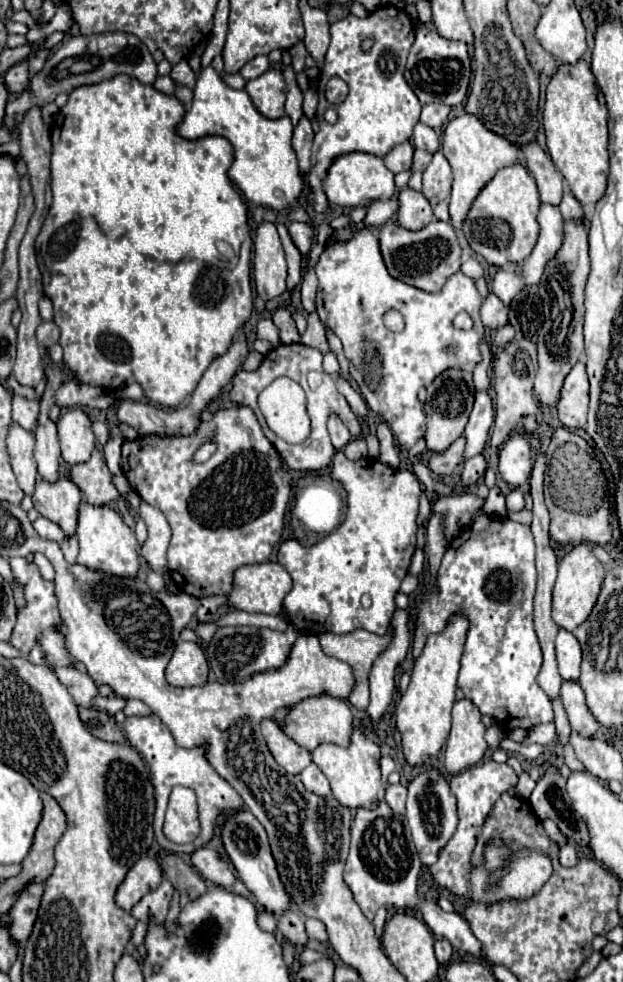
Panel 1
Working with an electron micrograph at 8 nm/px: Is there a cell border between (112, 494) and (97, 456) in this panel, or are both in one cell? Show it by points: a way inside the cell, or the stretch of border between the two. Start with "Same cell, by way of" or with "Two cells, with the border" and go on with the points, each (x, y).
Same cell, by way of (100, 475)

